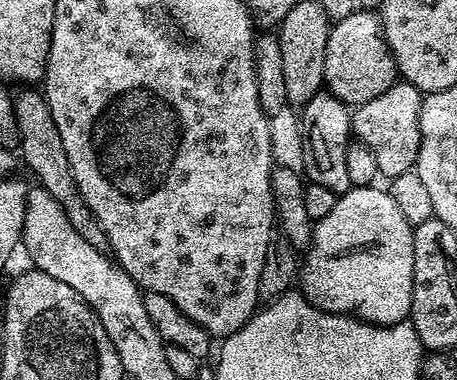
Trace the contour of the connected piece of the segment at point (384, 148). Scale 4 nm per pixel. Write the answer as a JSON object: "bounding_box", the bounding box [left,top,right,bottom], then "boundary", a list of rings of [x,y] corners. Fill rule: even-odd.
{"bounding_box":[352,82,423,178],"boundary":[[[396,82],[384,94],[357,105],[352,112],[352,132],[361,143],[368,145],[378,159],[383,177],[393,178],[411,171],[417,165],[420,150],[420,106],[423,93],[416,86]]]}

